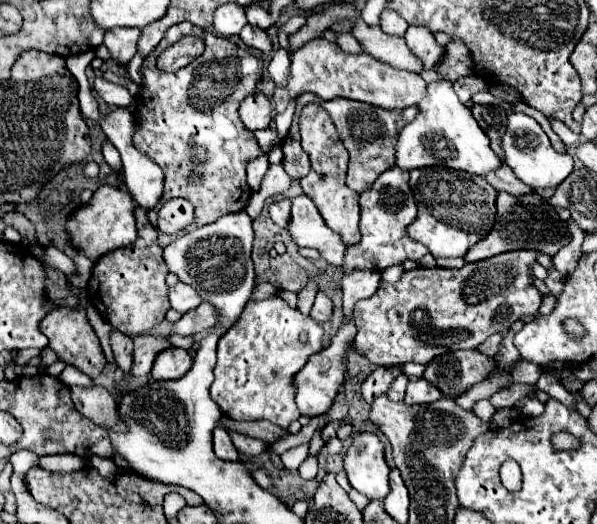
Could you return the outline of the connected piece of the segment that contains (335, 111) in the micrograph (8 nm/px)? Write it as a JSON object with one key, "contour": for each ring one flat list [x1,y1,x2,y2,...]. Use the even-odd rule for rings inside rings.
{"contour":[[337,98,331,102,325,102,325,110,329,116,341,116,341,142,349,152,349,170,347,170,347,186,355,192,367,190,375,178,393,168,393,156,395,156,395,144,401,128,405,126,403,110,385,110,363,102,353,102,345,98]]}

